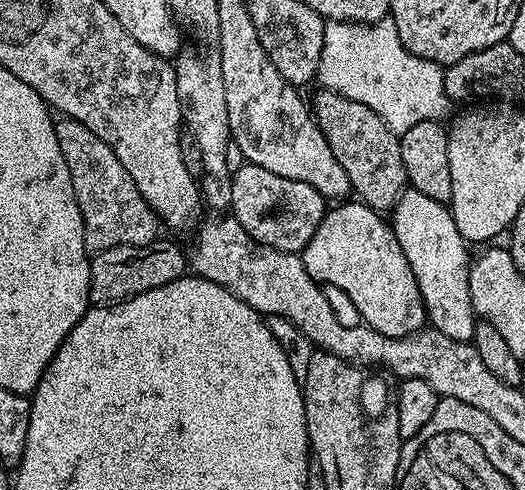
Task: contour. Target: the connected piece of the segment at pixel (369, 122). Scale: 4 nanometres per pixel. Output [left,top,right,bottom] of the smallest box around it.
[310,89,409,213]

